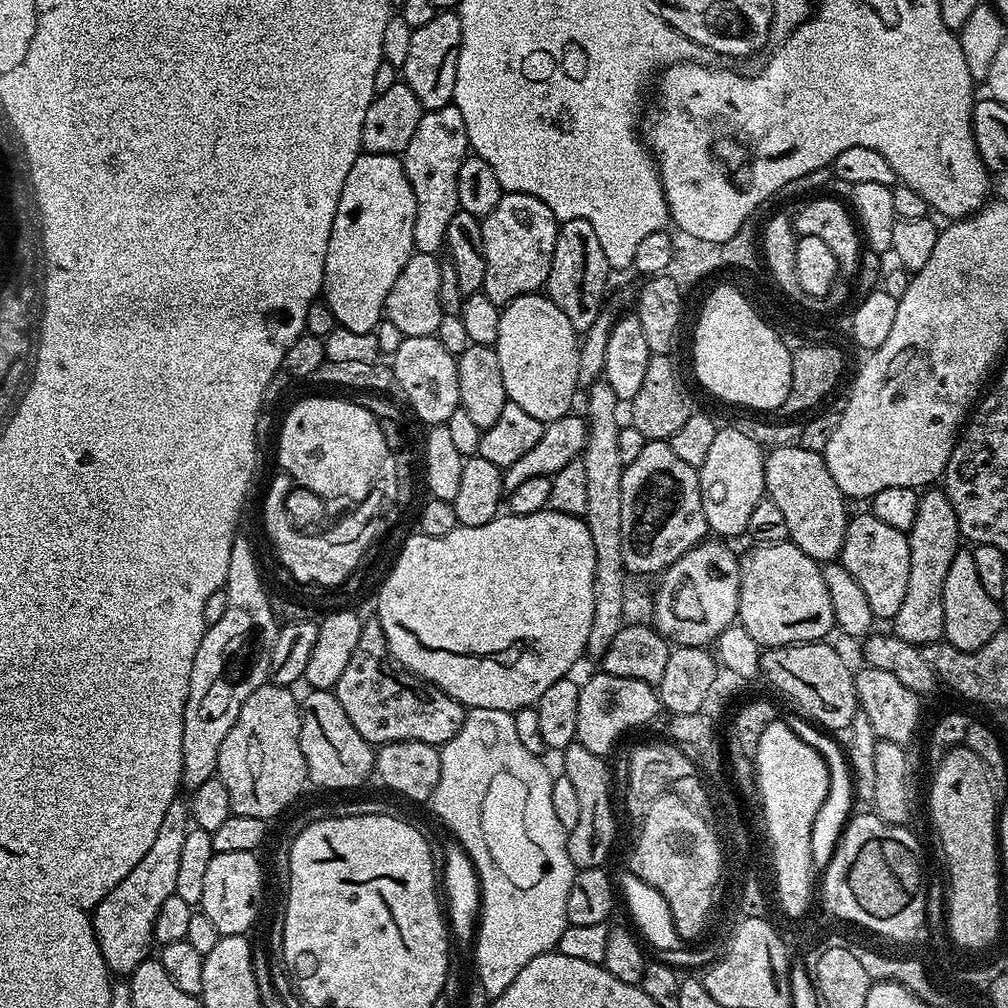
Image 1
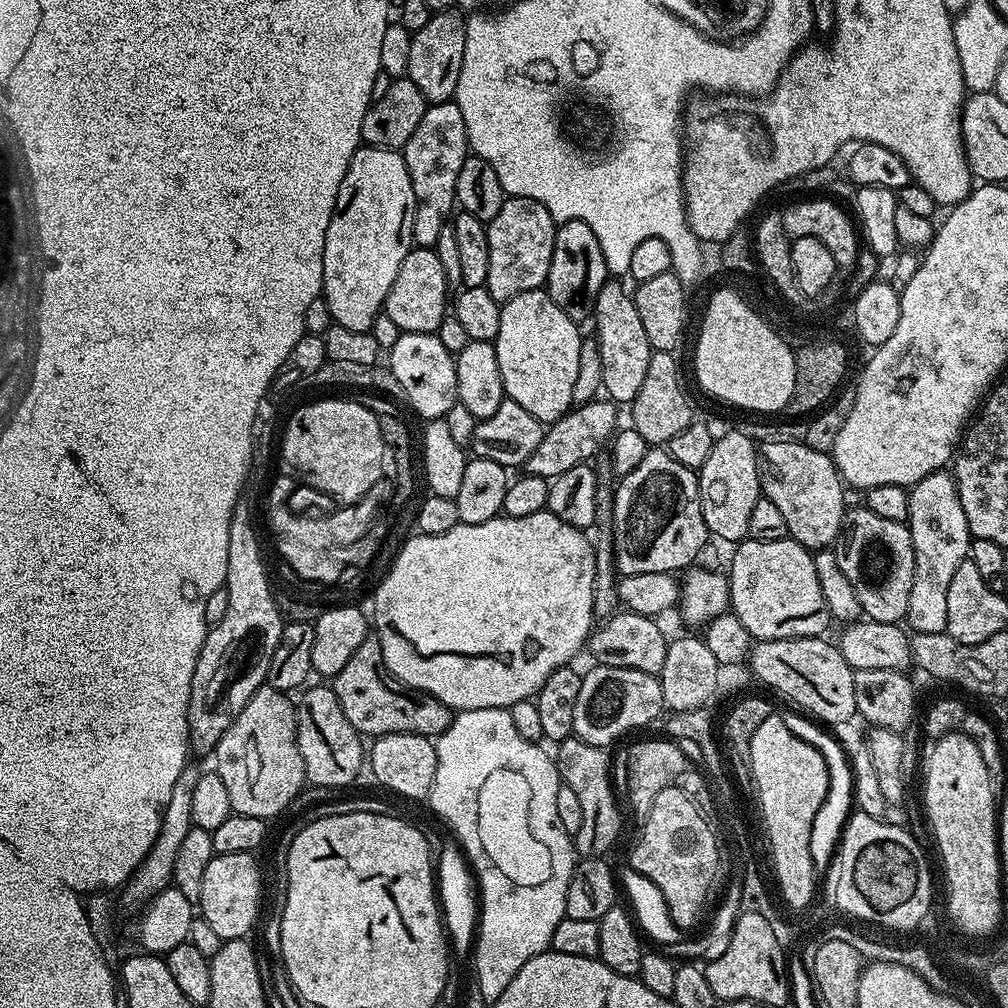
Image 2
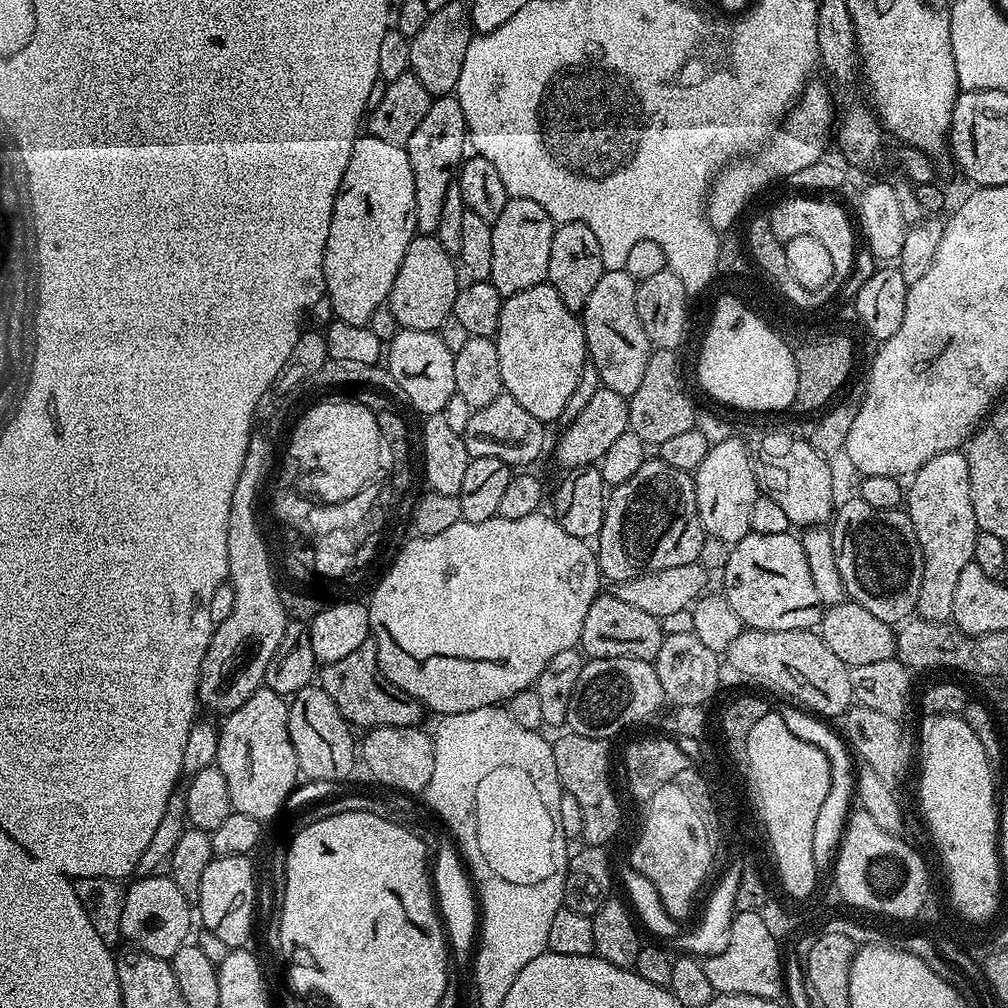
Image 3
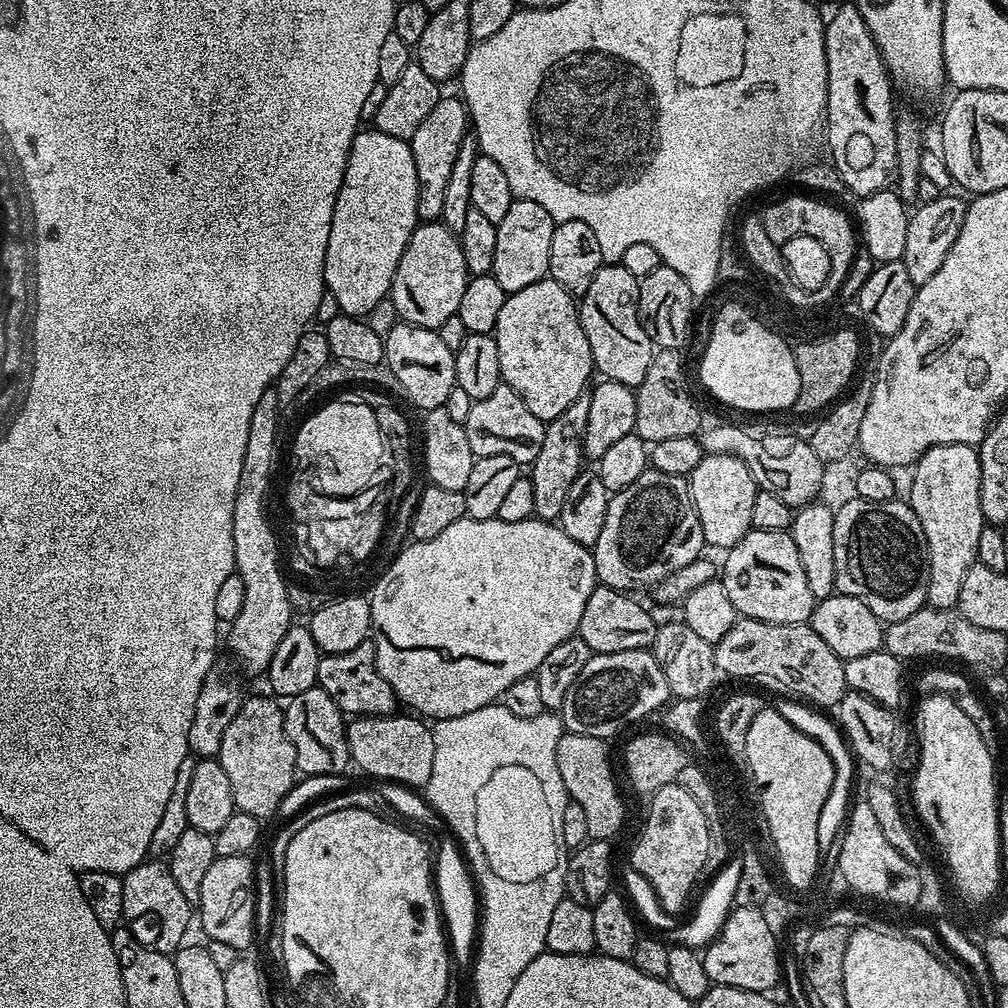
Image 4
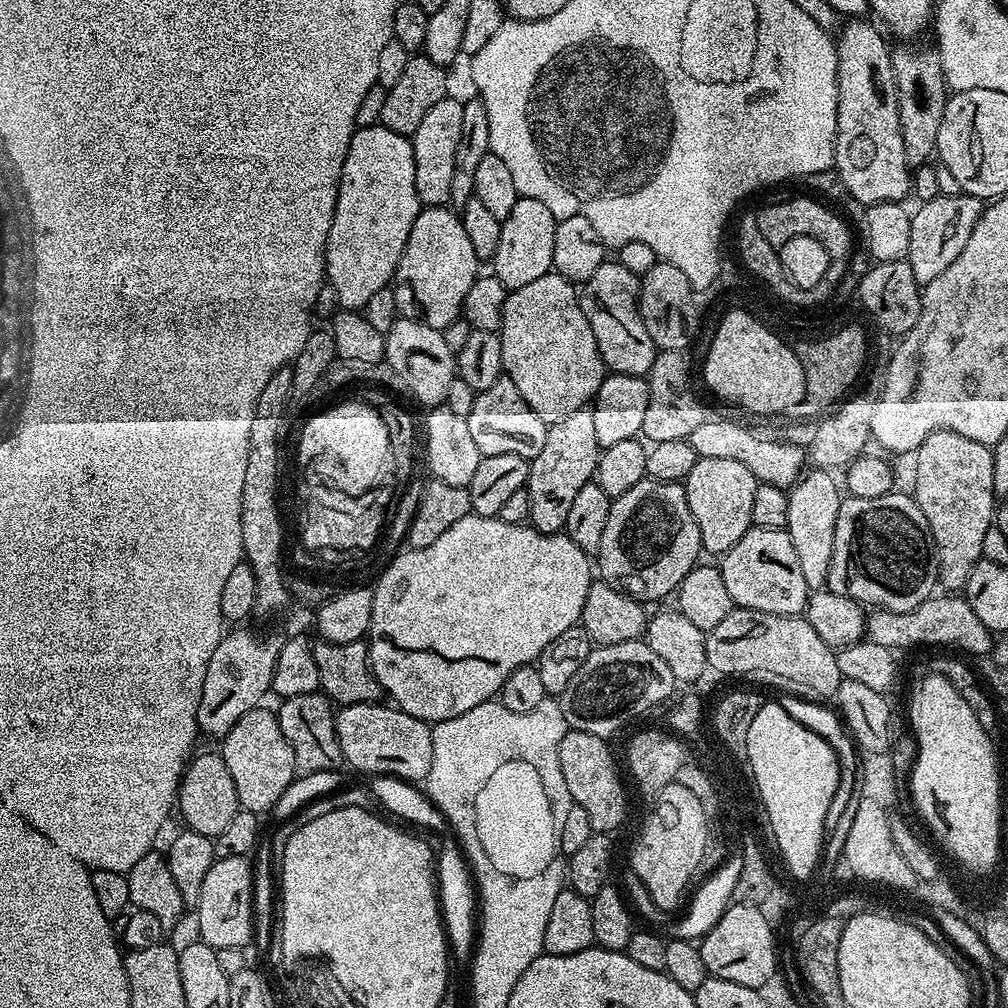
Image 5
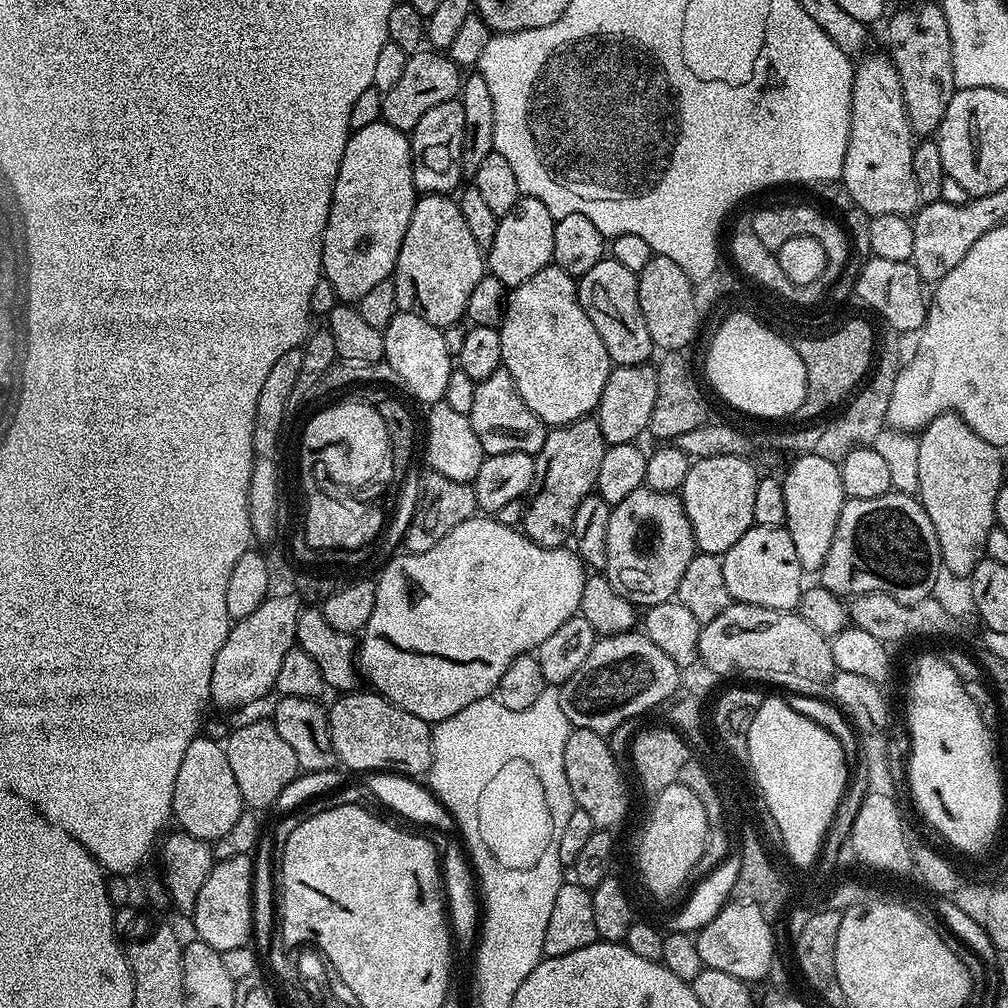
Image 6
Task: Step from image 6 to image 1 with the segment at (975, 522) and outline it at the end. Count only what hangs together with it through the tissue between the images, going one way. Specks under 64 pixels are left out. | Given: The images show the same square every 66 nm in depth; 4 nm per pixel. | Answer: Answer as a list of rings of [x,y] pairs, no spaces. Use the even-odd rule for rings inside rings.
[[[924,490],[920,492],[918,514],[914,514],[914,526],[906,535],[910,546],[910,579],[906,585],[906,598],[902,601],[898,614],[890,621],[890,628],[895,636],[910,644],[917,646],[935,644],[944,640],[942,590],[946,586],[946,573],[950,570],[950,562],[954,562],[954,554],[961,551],[962,548],[958,518],[954,514],[954,506],[950,506],[950,498],[943,490]]]

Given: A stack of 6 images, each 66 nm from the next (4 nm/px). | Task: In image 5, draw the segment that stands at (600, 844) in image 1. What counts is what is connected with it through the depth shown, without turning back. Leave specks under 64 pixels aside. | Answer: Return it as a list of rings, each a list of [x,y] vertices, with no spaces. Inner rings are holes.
[[[570,730],[558,746],[558,762],[562,766],[562,778],[566,778],[566,790],[570,790],[573,804],[582,806],[590,817],[593,833],[612,834],[628,812],[628,800],[624,797],[624,784],[616,769],[616,760],[608,749],[609,741],[598,734],[586,734],[582,730]]]

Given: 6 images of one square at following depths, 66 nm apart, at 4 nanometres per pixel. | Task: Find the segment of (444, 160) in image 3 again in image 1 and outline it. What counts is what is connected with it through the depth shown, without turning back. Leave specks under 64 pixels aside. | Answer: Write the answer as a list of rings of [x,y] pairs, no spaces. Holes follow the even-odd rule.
[[[455,103],[442,106],[438,110],[427,110],[418,122],[418,130],[410,137],[410,142],[402,154],[406,178],[410,182],[410,190],[414,190],[416,213],[414,214],[414,249],[422,254],[436,256],[444,248],[446,226],[450,226],[450,218],[460,211],[458,202],[458,169],[470,154],[466,122],[462,122],[462,114],[457,110]]]

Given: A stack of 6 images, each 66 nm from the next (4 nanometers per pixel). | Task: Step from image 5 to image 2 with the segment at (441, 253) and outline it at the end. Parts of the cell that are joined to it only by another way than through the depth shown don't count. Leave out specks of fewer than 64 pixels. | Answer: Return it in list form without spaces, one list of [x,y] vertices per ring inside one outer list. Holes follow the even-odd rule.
[[[413,246],[402,258],[398,278],[390,286],[390,294],[384,303],[383,315],[389,316],[401,332],[431,332],[438,330],[450,308],[450,289],[447,286],[446,270],[438,258],[435,247]]]

